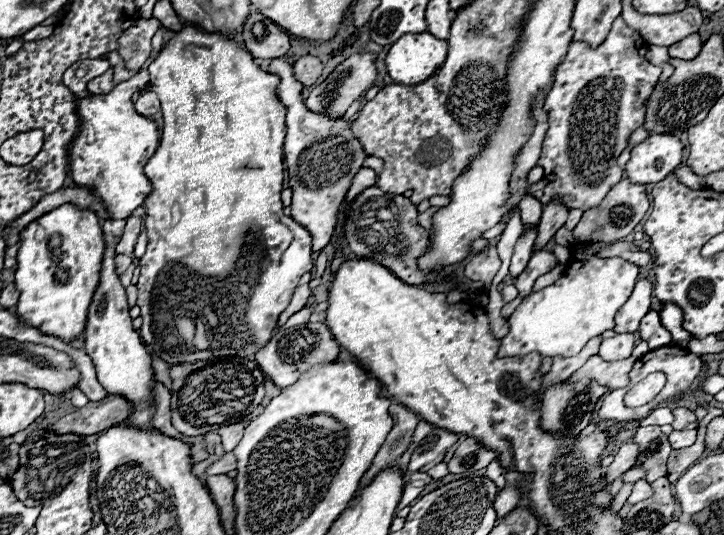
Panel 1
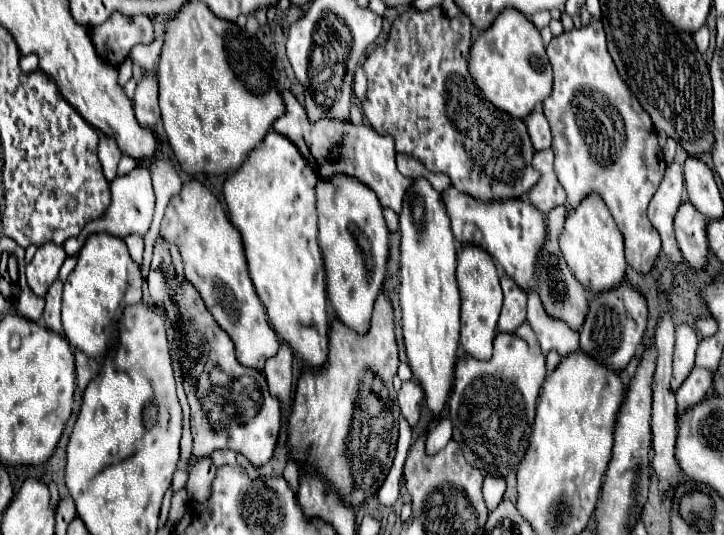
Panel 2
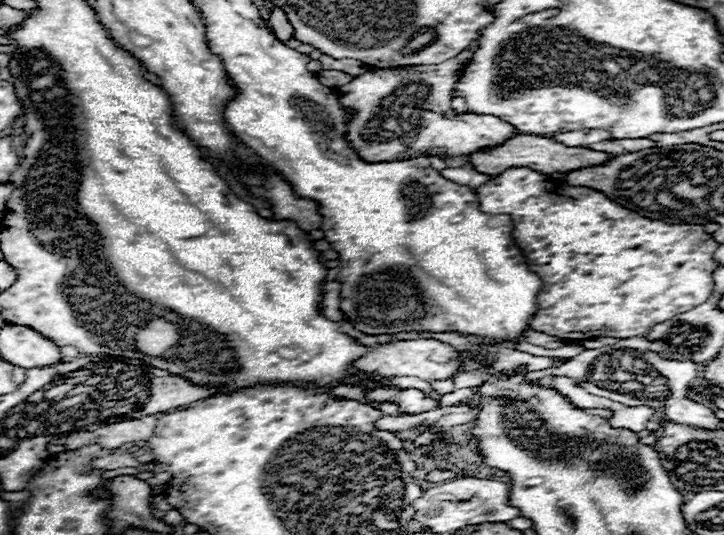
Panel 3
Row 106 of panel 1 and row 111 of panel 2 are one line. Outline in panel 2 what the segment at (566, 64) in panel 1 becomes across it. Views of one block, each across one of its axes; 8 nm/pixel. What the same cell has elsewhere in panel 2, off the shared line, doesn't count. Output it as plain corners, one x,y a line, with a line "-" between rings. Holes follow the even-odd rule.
592,20
586,28
572,28
570,32
552,38
546,50
554,70
554,86
552,94
542,102
542,108
552,128
554,170
566,190
568,206
576,208
590,194
600,194
618,230
624,236
624,254
628,266
632,266
640,274
648,274
660,252
660,234
650,224
646,208
664,176
664,170
660,170
660,146
652,120
640,106
640,102
632,96
624,80
620,80
616,66
612,64
612,58
608,54
606,34
600,20

